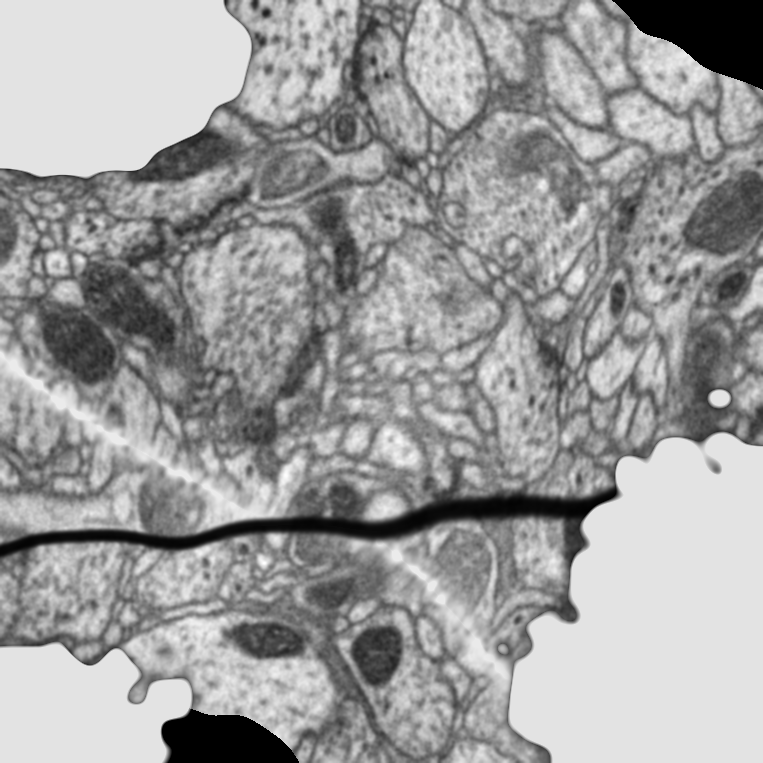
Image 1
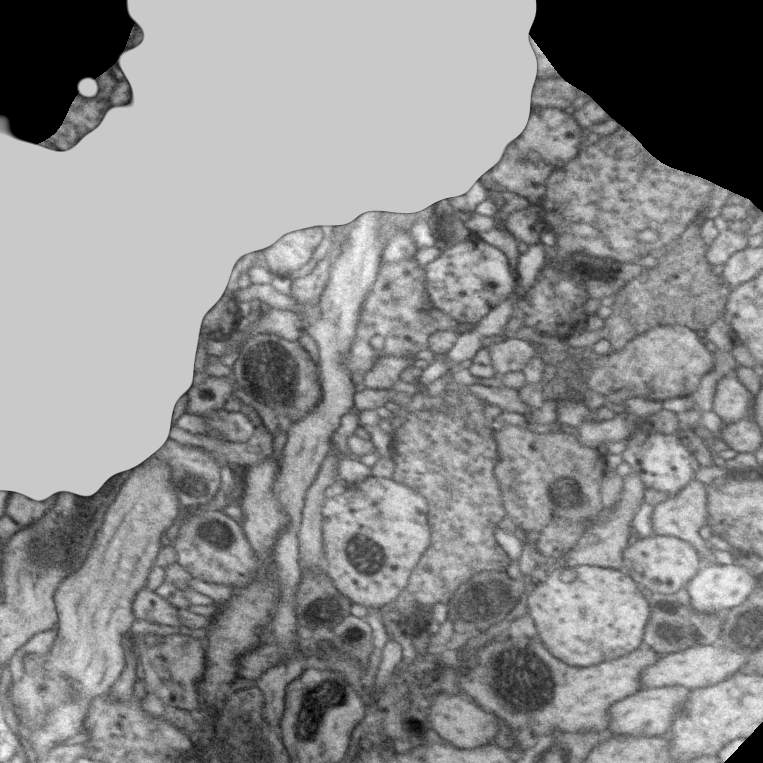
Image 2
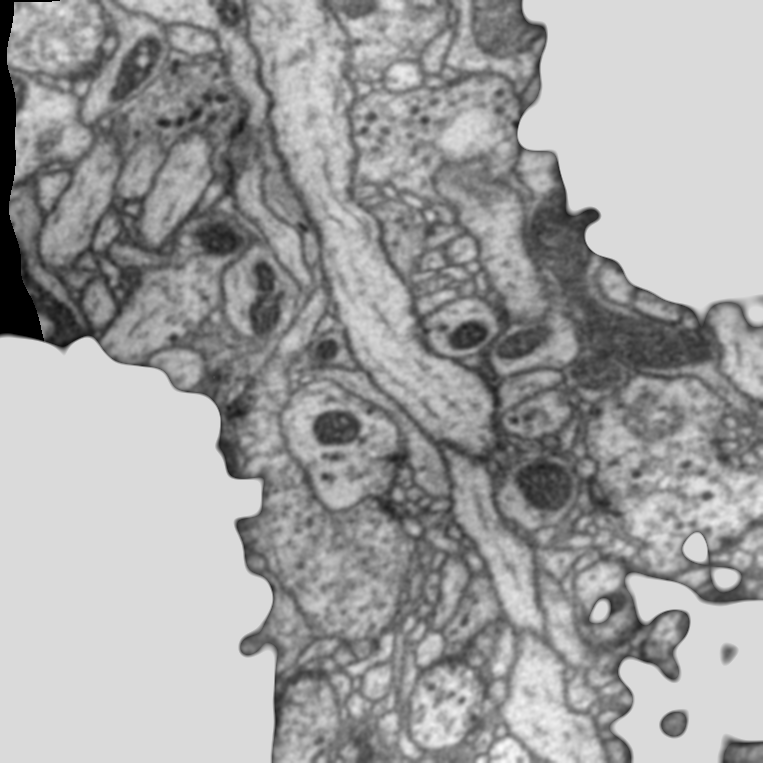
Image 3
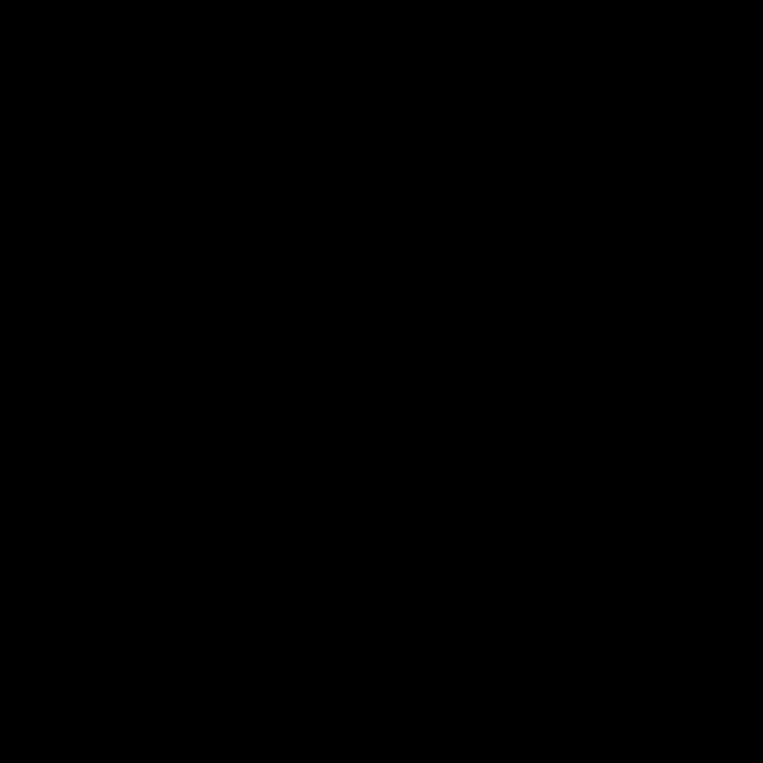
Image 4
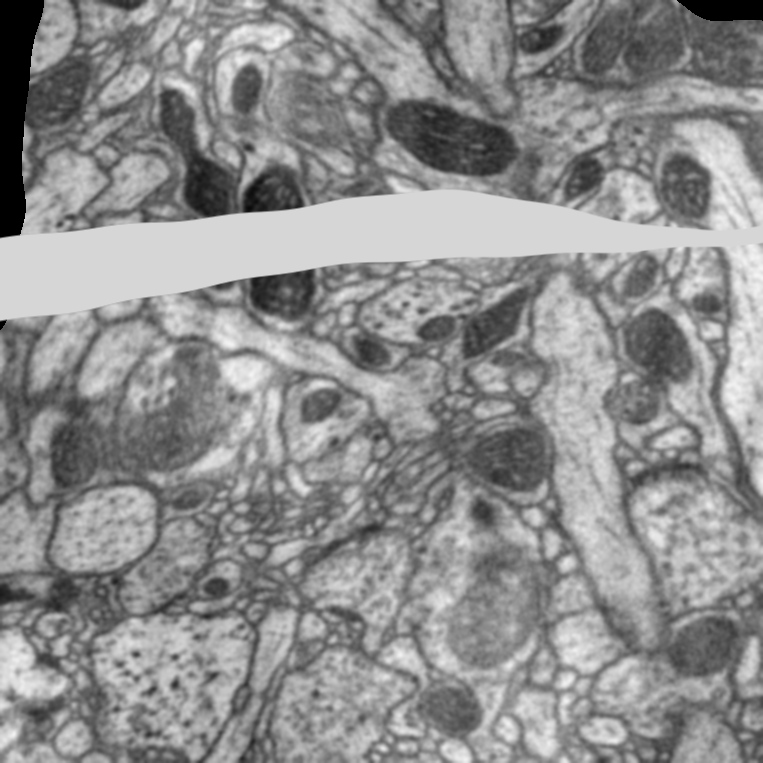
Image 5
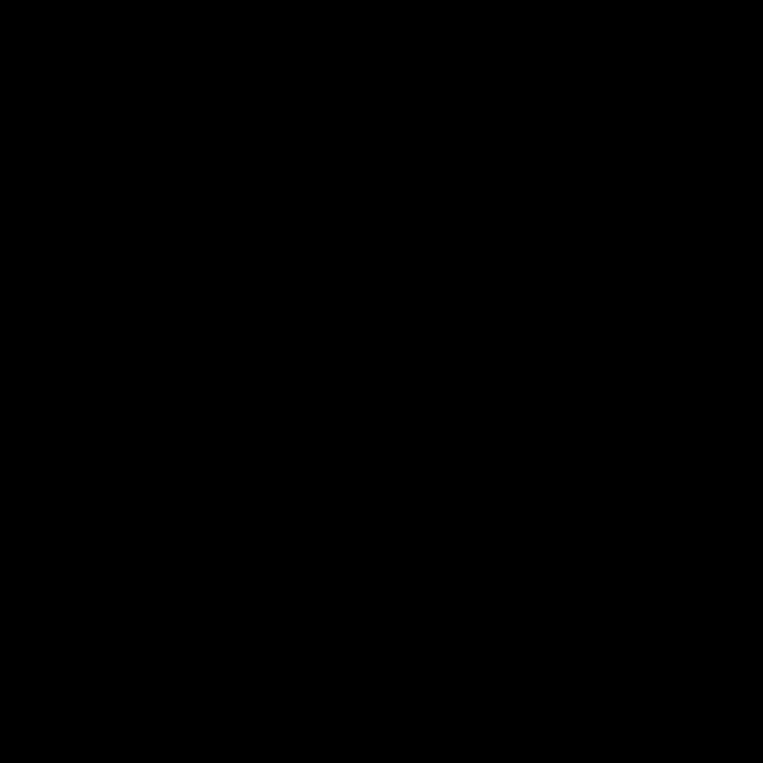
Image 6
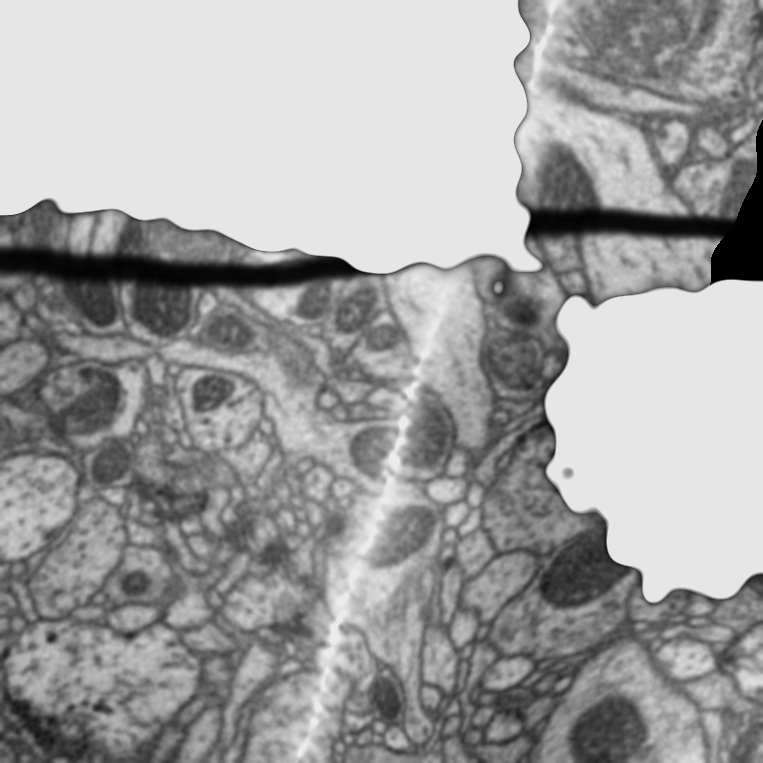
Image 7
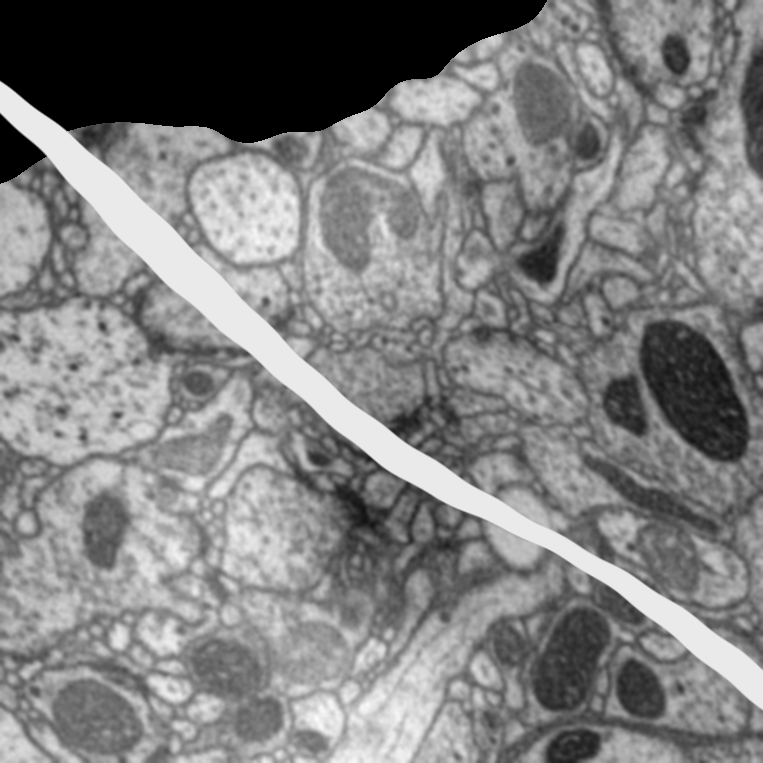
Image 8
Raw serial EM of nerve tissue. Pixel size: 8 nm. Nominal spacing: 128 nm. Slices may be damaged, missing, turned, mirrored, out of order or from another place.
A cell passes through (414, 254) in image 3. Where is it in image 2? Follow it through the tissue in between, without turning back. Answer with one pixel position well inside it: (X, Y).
(173, 669)

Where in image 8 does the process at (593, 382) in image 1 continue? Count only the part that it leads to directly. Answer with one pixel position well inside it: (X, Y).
(537, 268)

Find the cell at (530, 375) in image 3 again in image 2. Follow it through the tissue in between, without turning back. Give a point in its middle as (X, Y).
(260, 445)

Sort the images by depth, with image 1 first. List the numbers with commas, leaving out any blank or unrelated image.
1, 8, 5, 7, 2, 3

